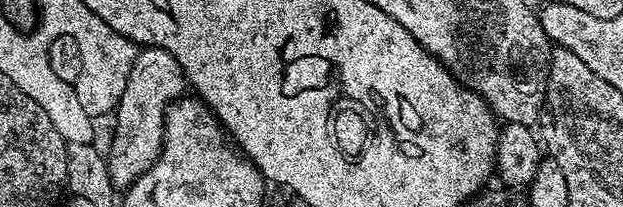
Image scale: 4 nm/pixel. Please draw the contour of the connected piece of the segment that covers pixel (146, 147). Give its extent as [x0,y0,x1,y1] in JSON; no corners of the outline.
[105,47,187,190]

